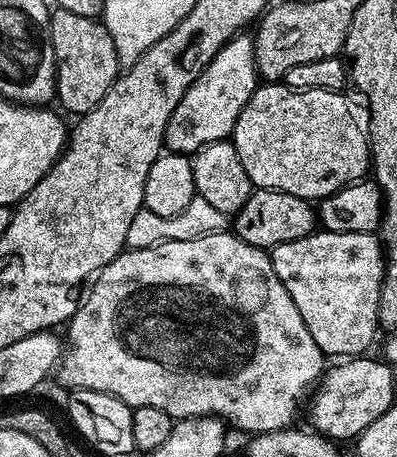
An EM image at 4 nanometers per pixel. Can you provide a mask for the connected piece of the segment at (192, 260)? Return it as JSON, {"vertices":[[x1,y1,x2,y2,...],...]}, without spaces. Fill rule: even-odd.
{"vertices":[[233,232,213,233,183,241,165,241,143,249,126,249,96,274,90,287,90,294,81,298,78,309,70,316,68,328,65,330,67,333,64,333,68,344,56,370,56,378,58,377,59,383,66,391,100,391,120,399,134,409,160,407,160,411,175,419,221,417,233,428,235,425,236,428,243,429,246,435,253,435,291,428,295,424,294,416,298,413,298,404,307,400,308,394,319,384,324,372,324,354,320,347,316,347,316,339,308,335,308,327,304,327,304,319,300,319,300,311,296,311,292,295,288,295,284,283,280,283,272,267,269,252,250,246]]}

